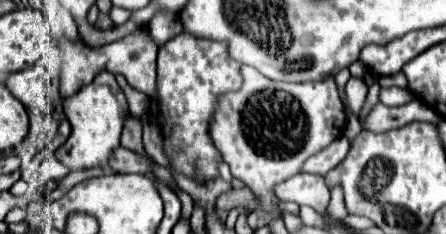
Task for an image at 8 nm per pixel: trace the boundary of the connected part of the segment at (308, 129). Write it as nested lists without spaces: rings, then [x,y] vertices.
[[[242,66],[242,78],[244,78],[244,84],[238,92],[228,92],[226,96],[218,96],[218,104],[210,120],[210,138],[212,138],[212,144],[218,146],[218,152],[222,154],[224,162],[230,166],[232,176],[248,184],[254,190],[254,194],[262,200],[262,210],[276,212],[274,208],[278,200],[272,196],[274,184],[284,182],[290,176],[298,174],[302,164],[310,156],[318,154],[330,142],[342,136],[346,126],[344,106],[342,106],[334,76],[318,82],[290,84],[290,82],[268,80],[252,66]]]

